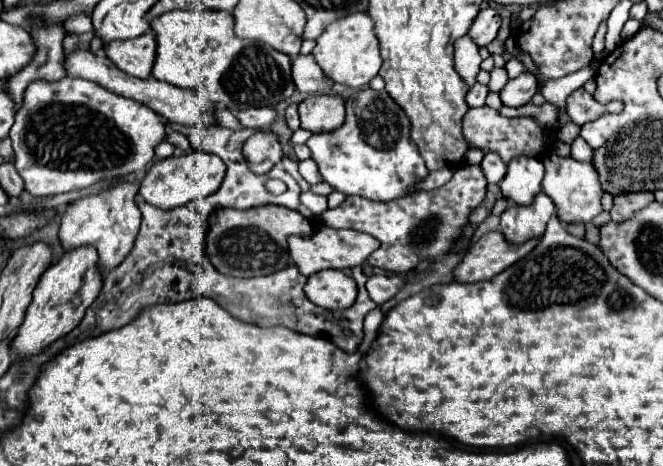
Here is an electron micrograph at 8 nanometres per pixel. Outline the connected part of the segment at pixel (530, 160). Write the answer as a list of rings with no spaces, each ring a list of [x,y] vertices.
[[[516,157],[508,163],[500,185],[500,195],[514,205],[530,205],[542,191],[544,163],[534,157]]]

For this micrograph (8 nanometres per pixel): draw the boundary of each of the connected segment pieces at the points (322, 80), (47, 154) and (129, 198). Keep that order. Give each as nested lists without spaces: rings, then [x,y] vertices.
[[[298,55],[292,59],[292,79],[298,91],[306,95],[330,93],[334,85],[334,81],[324,75],[324,71],[318,67],[312,55]]]
[[[62,77],[58,81],[36,79],[26,87],[22,107],[16,111],[16,121],[10,129],[14,167],[24,181],[24,191],[32,197],[54,197],[68,191],[78,191],[96,181],[130,175],[144,169],[152,157],[154,147],[164,141],[164,121],[150,107],[120,97],[92,81],[78,77]]]
[[[110,179],[110,187],[72,201],[62,213],[60,241],[64,249],[94,245],[100,255],[100,261],[98,261],[100,271],[108,271],[120,265],[126,259],[126,255],[132,251],[136,235],[140,231],[140,209],[134,201],[138,187],[140,187],[138,181]]]

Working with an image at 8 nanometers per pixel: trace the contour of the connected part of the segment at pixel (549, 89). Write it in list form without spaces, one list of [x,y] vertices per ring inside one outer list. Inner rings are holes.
[[[582,67],[562,79],[550,79],[542,85],[540,93],[546,97],[548,103],[554,103],[556,107],[560,107],[560,113],[558,113],[558,121],[560,125],[564,125],[568,121],[568,115],[566,115],[566,107],[564,107],[564,101],[566,97],[576,91],[578,87],[582,87],[588,79],[594,77],[594,69],[592,67]]]

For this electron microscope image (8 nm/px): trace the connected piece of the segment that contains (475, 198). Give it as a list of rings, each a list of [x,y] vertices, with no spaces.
[[[470,165],[470,167],[458,167],[454,171],[454,177],[440,189],[416,191],[408,197],[394,199],[388,203],[378,203],[378,201],[370,201],[370,199],[362,199],[362,197],[346,197],[346,201],[340,207],[326,209],[320,217],[326,227],[354,229],[354,231],[364,231],[364,233],[370,233],[372,237],[376,237],[380,241],[380,249],[376,249],[368,257],[368,263],[372,267],[380,267],[380,269],[386,269],[392,273],[408,273],[408,271],[416,269],[422,259],[438,257],[438,255],[444,255],[450,251],[450,247],[454,245],[454,239],[458,239],[458,235],[460,235],[460,229],[468,223],[468,215],[474,211],[474,207],[478,207],[484,201],[484,195],[486,195],[486,179],[482,175],[482,169],[478,165]]]

